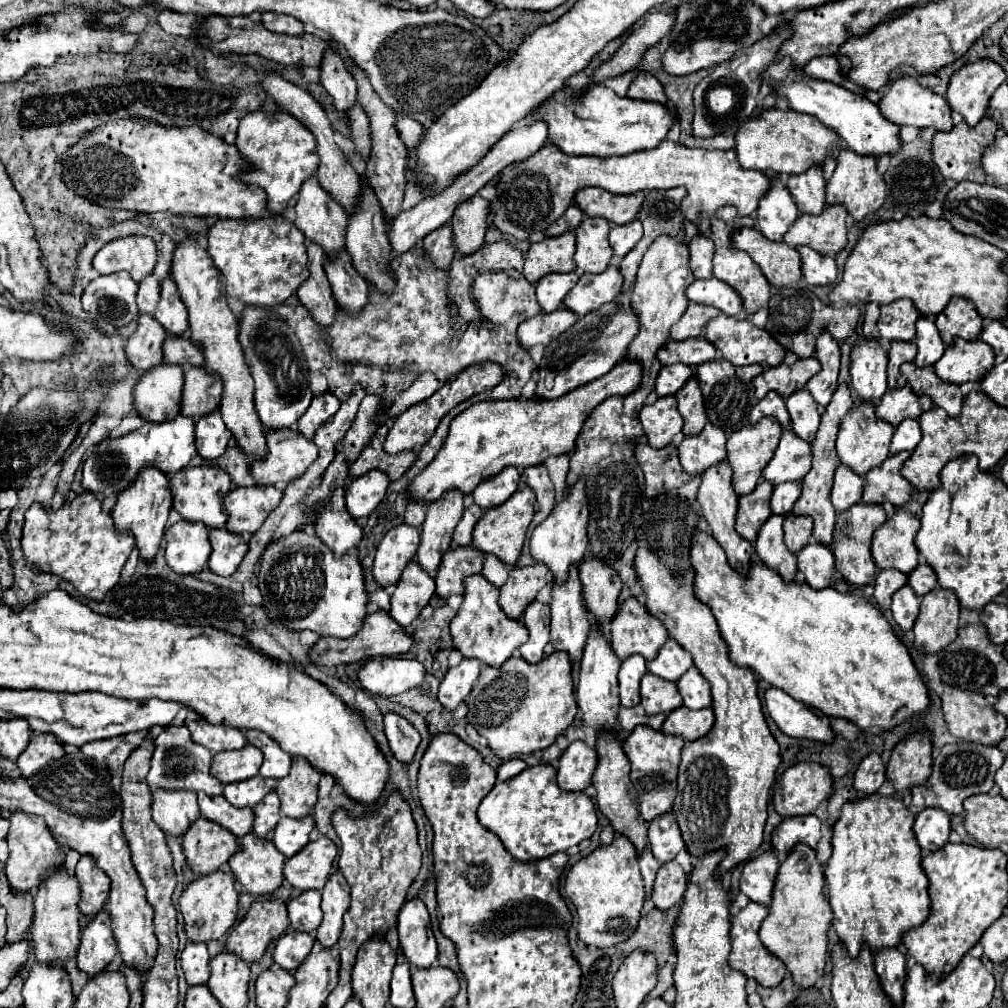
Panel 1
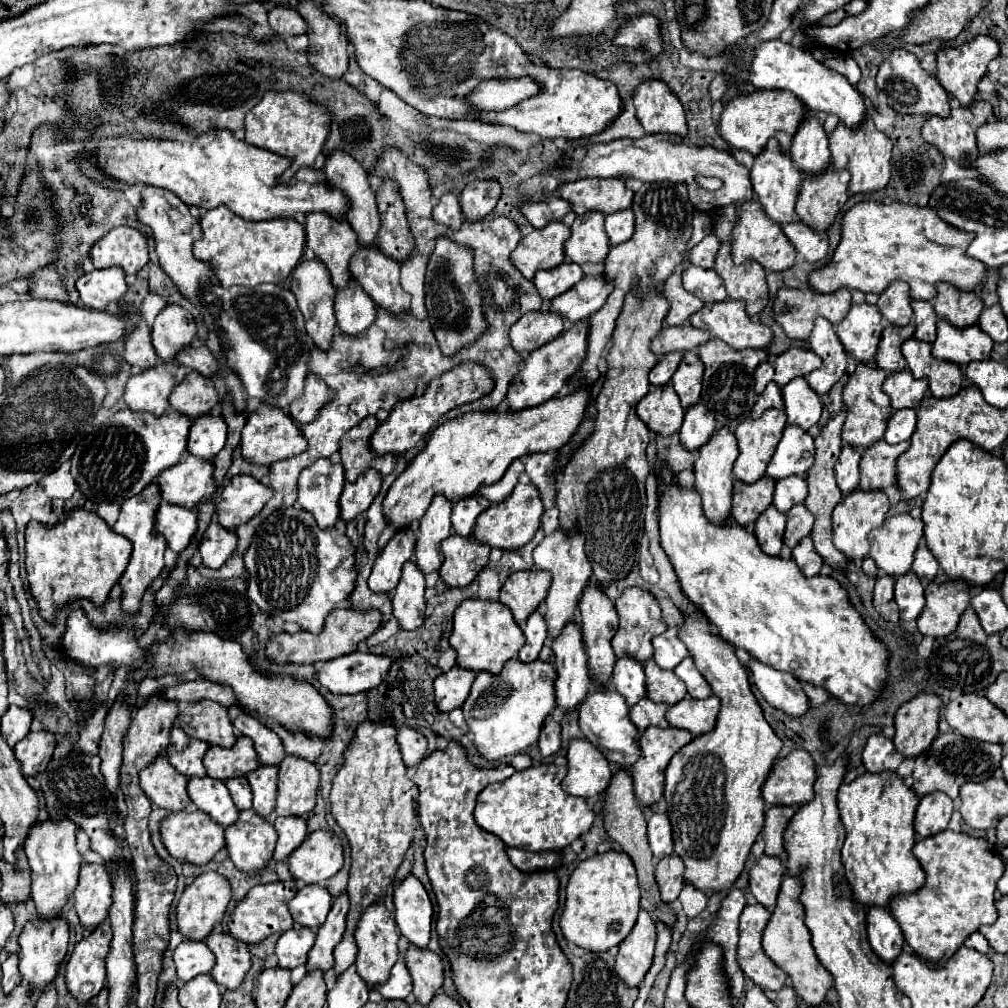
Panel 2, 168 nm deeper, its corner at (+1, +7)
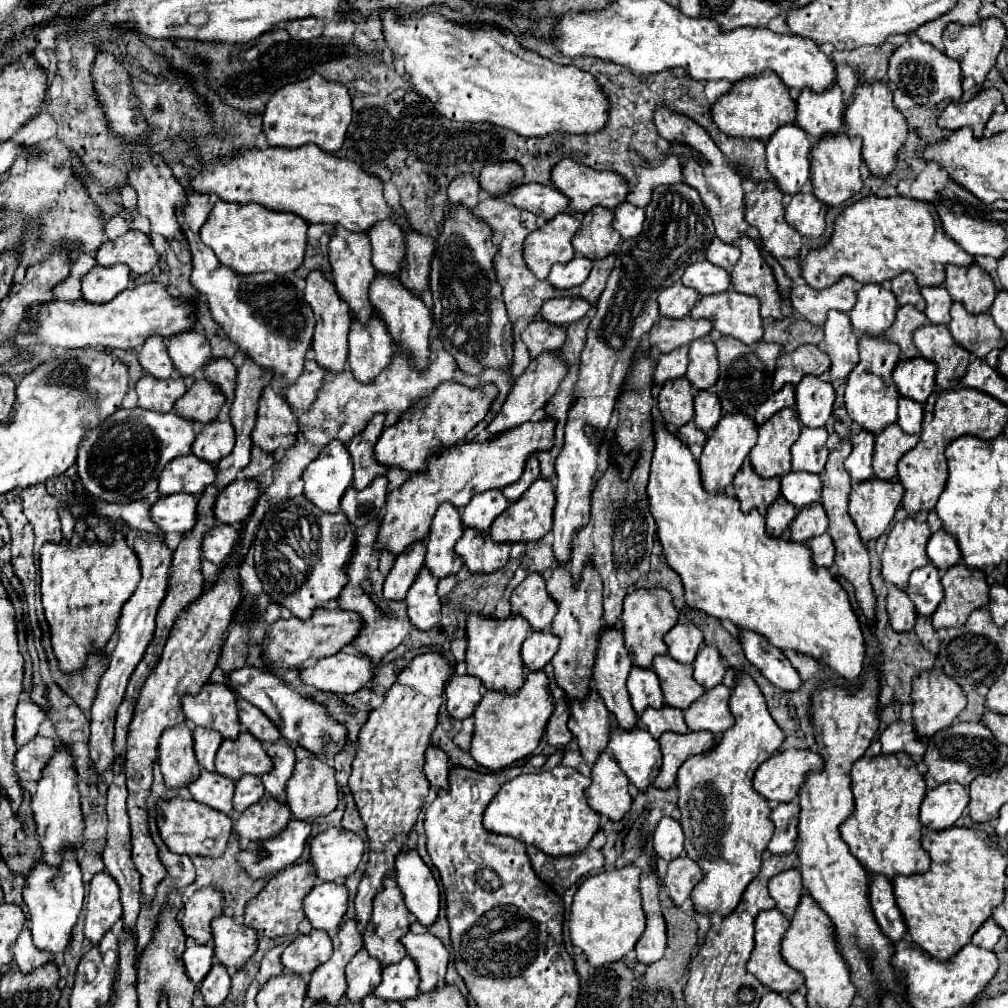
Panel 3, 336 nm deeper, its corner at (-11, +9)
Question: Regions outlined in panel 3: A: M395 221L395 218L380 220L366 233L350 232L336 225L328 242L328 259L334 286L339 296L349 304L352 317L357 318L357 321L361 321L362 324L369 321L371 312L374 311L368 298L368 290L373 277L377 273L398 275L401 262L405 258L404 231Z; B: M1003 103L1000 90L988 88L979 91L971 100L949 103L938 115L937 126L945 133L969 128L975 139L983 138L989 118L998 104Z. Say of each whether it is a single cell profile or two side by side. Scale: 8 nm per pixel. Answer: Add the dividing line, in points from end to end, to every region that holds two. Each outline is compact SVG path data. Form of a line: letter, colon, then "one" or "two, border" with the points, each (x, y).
A: two, border (366, 232), (371, 248), (370, 261), (377, 272)
B: one

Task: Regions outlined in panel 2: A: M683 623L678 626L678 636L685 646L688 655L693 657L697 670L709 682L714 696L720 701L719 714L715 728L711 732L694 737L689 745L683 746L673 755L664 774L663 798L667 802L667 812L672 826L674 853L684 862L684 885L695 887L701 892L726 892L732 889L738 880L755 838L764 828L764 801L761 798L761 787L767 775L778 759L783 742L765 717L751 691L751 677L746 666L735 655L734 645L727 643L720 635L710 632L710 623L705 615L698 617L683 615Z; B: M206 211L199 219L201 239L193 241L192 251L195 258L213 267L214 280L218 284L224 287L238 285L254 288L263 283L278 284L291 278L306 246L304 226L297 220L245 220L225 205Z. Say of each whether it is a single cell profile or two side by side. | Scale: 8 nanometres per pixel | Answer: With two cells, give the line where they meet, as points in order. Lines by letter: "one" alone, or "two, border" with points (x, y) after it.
A: one
B: one

